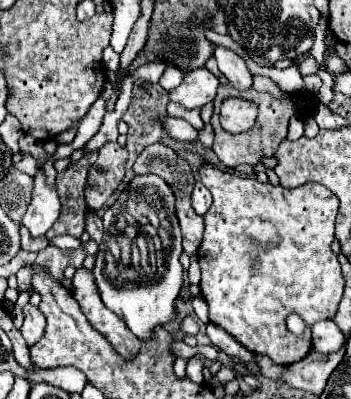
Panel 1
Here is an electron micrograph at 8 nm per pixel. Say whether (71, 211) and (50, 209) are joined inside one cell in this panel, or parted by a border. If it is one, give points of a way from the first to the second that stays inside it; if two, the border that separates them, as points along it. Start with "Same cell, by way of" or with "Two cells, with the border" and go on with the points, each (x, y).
Two cells, with the border (46, 235), (46, 233), (56, 224), (56, 221), (58, 220), (58, 217), (61, 213), (61, 201), (59, 198), (59, 193), (56, 184)

